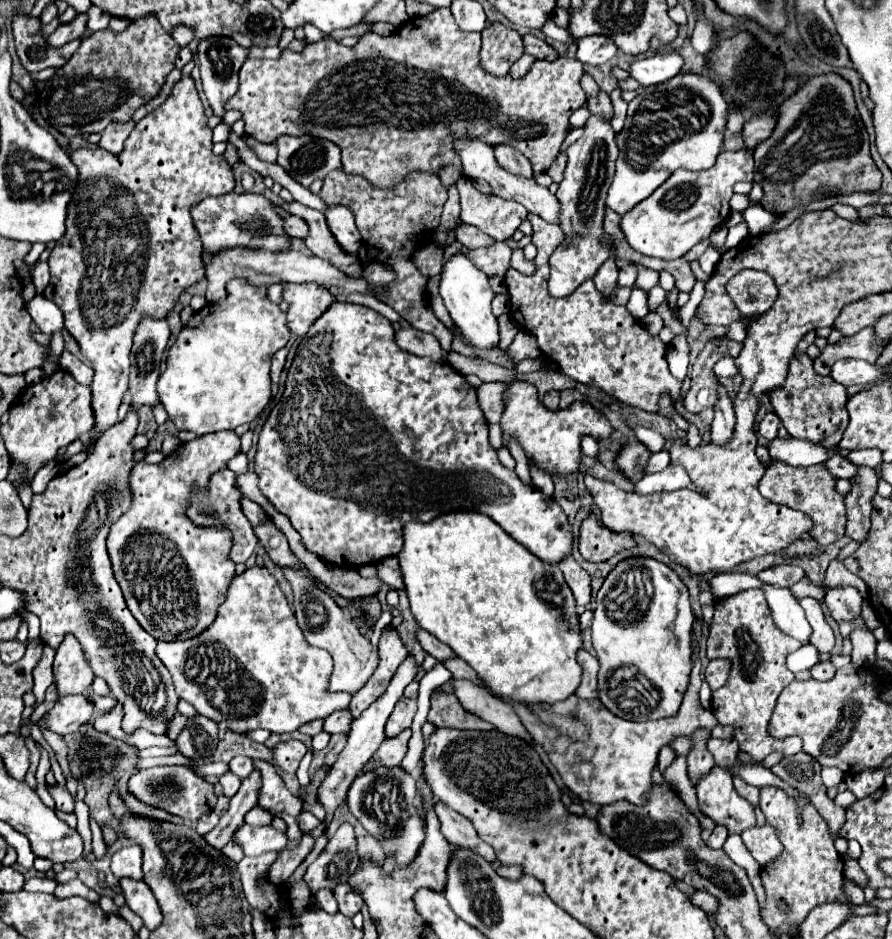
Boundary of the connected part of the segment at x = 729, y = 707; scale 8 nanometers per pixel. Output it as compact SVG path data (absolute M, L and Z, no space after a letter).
M760 588L734 594L728 602L718 604L714 610L708 636L708 658L726 658L732 666L728 684L714 692L712 712L720 724L734 728L734 738L740 744L740 750L750 754L756 762L762 762L774 750L782 750L786 756L802 752L800 738L772 738L768 734L768 722L776 700L794 680L794 674L786 668L786 656L800 646L802 642L784 636L784 632L776 628Z

